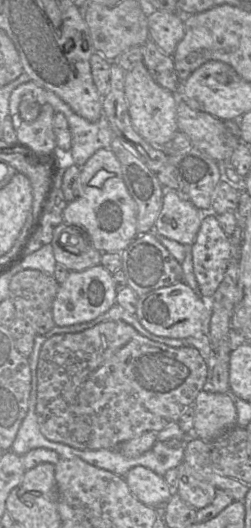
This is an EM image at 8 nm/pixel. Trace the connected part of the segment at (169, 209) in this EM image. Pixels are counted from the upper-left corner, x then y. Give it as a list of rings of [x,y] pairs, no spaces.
[[[165,191],[154,231],[183,245],[192,245],[204,213],[181,192]]]

